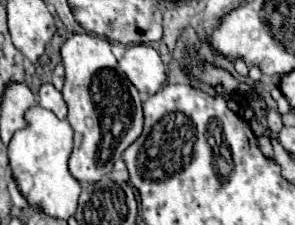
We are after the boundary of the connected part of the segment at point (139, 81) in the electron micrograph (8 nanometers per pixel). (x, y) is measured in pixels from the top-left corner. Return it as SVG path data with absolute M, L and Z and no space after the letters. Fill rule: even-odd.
M130 45L118 65L142 95L154 95L164 85L164 63L150 45Z

